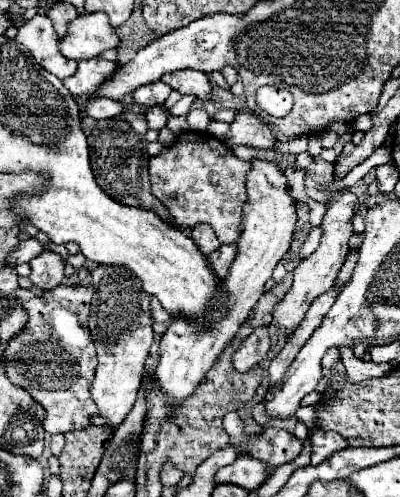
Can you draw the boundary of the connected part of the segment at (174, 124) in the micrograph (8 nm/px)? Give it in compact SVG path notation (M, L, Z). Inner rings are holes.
M168 116L166 128L168 128L168 130L172 130L174 134L186 132L186 130L188 130L188 124L186 124L186 116Z

